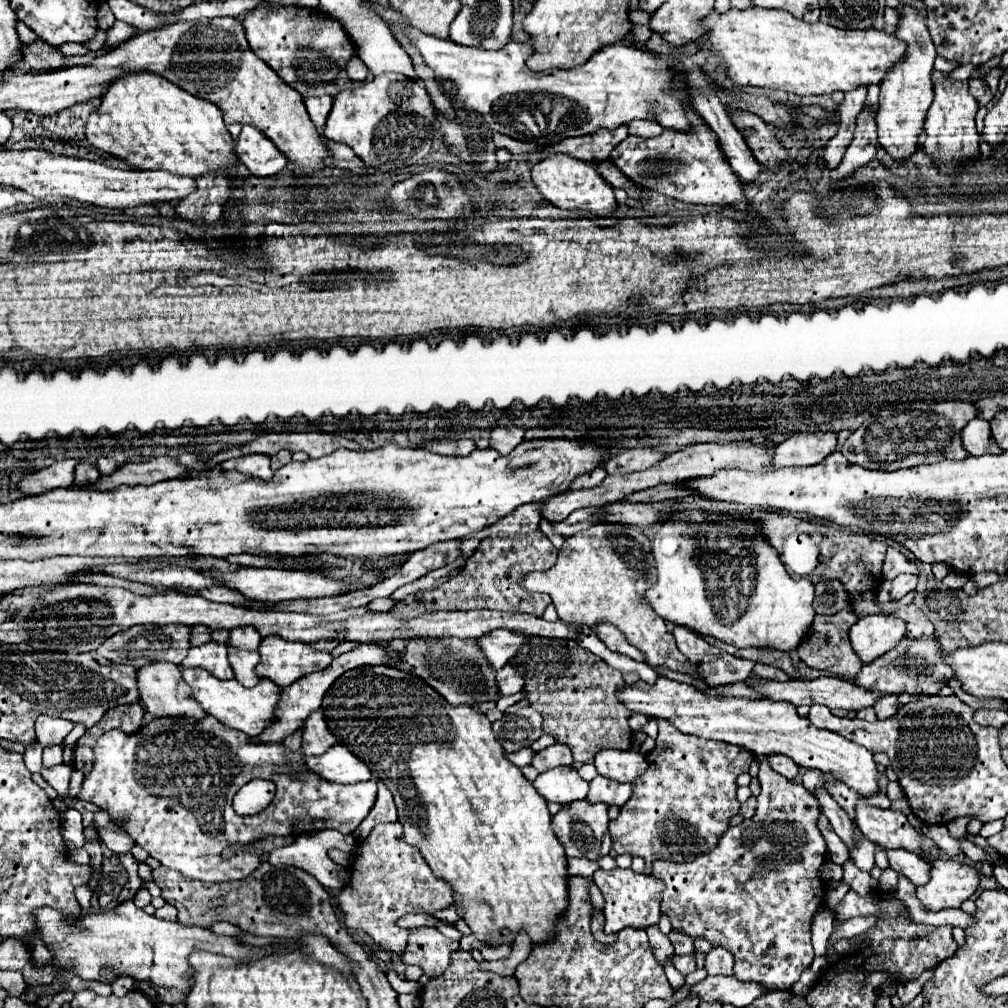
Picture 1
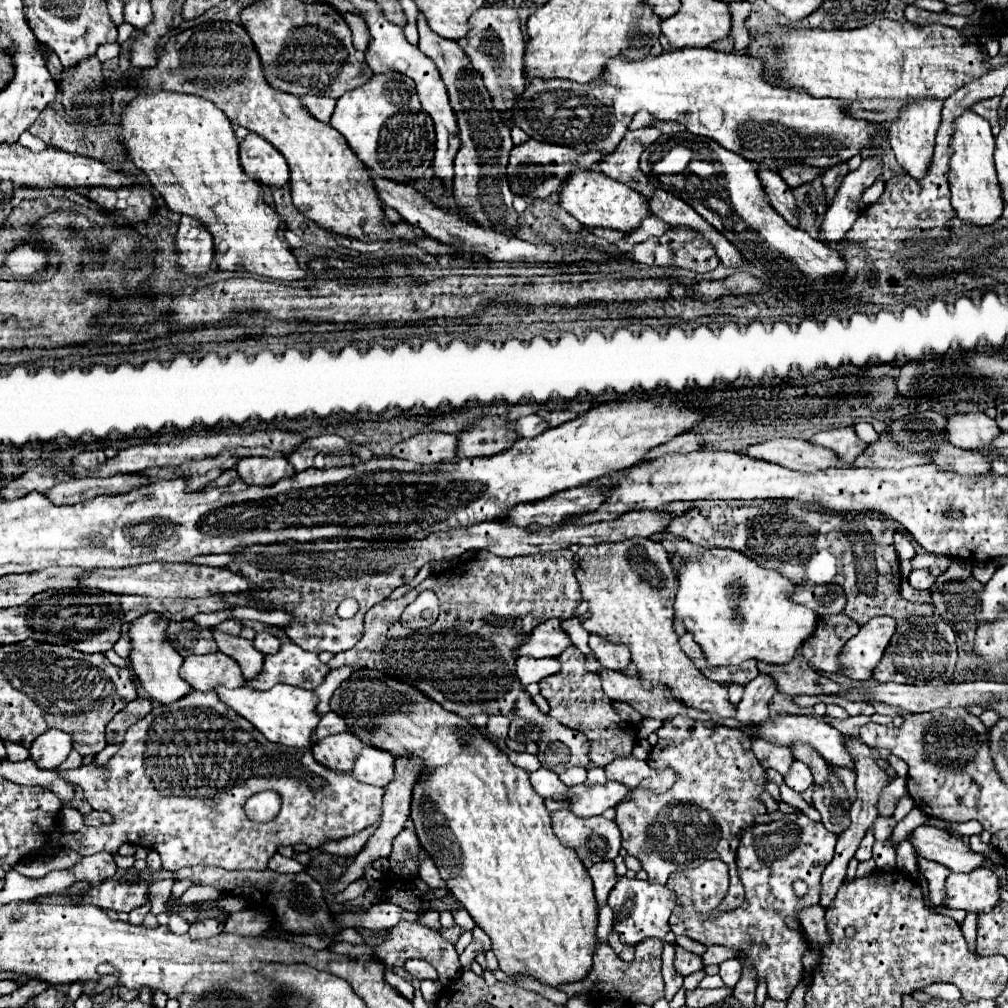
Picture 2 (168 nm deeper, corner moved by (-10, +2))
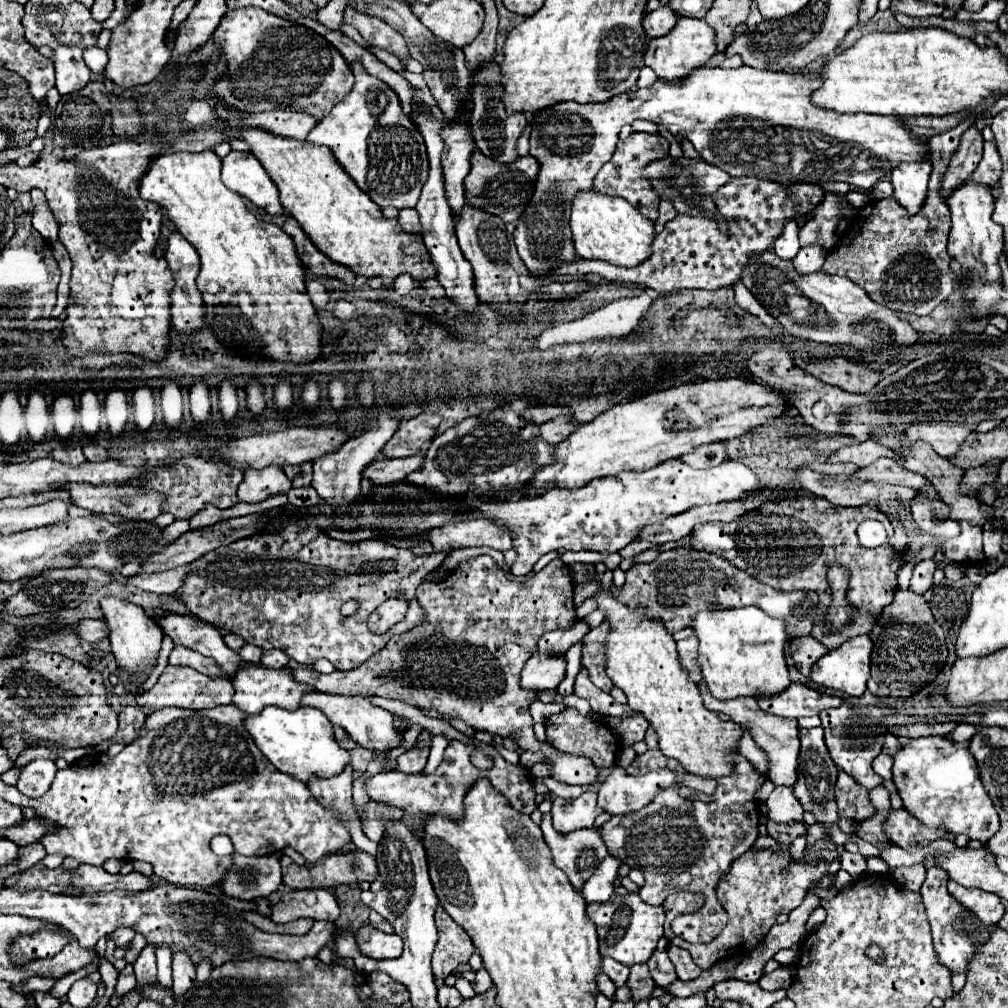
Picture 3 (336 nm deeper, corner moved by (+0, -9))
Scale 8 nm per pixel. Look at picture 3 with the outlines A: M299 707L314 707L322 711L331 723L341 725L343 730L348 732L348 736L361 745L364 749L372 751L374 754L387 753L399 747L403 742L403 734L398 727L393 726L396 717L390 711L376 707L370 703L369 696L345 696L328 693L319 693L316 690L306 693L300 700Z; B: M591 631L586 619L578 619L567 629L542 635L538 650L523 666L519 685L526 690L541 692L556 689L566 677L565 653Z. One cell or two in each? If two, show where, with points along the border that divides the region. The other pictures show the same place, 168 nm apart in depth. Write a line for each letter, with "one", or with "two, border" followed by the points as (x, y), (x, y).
A: one
B: two, border (538, 651), (551, 653), (564, 654)

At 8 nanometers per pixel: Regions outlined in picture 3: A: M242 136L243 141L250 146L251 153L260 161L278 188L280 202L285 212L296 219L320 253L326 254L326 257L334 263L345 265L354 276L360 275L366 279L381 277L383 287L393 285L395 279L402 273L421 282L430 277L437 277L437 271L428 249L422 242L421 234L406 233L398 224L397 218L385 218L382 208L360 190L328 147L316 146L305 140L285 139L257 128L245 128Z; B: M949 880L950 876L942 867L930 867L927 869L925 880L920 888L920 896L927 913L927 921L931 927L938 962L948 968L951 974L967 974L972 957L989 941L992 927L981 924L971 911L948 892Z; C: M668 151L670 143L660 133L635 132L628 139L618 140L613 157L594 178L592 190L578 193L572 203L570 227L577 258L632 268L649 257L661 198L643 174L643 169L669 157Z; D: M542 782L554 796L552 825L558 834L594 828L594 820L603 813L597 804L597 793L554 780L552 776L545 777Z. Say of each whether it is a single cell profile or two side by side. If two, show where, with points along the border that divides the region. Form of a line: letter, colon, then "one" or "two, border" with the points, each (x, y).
A: one
B: one
C: two, border (592, 190), (601, 194), (625, 198), (653, 222)
D: two, border (584, 792), (574, 798), (563, 798), (556, 795), (554, 797)

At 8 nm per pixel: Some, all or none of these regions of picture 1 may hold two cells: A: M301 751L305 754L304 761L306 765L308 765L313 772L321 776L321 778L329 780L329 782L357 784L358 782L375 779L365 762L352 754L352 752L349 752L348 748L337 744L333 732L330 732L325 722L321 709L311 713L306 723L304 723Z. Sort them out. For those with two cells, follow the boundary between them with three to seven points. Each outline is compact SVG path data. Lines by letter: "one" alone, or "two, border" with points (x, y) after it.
A: two, border (336, 742), (320, 755), (307, 755), (305, 757)

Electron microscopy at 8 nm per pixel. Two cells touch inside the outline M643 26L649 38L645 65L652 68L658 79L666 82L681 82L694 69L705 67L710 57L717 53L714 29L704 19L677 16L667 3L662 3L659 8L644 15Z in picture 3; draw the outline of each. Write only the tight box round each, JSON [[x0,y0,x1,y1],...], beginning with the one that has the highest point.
[[643,3,678,40],[644,16,717,83]]

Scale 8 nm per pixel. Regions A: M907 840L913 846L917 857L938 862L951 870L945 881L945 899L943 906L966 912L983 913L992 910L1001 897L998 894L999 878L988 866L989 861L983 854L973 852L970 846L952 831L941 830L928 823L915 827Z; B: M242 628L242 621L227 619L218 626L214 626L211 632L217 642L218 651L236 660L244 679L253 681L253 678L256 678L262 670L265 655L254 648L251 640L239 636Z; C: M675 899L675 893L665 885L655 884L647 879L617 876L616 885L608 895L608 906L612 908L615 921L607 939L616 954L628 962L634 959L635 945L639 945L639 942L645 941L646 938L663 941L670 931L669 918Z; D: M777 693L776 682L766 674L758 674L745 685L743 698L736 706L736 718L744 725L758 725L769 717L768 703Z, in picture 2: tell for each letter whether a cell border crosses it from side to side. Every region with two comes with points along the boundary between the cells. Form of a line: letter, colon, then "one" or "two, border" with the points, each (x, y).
A: two, border (987, 865), (980, 865), (965, 872), (951, 873)
B: two, border (212, 629), (225, 633), (238, 636)
C: two, border (613, 928), (621, 941), (634, 947)
D: one

